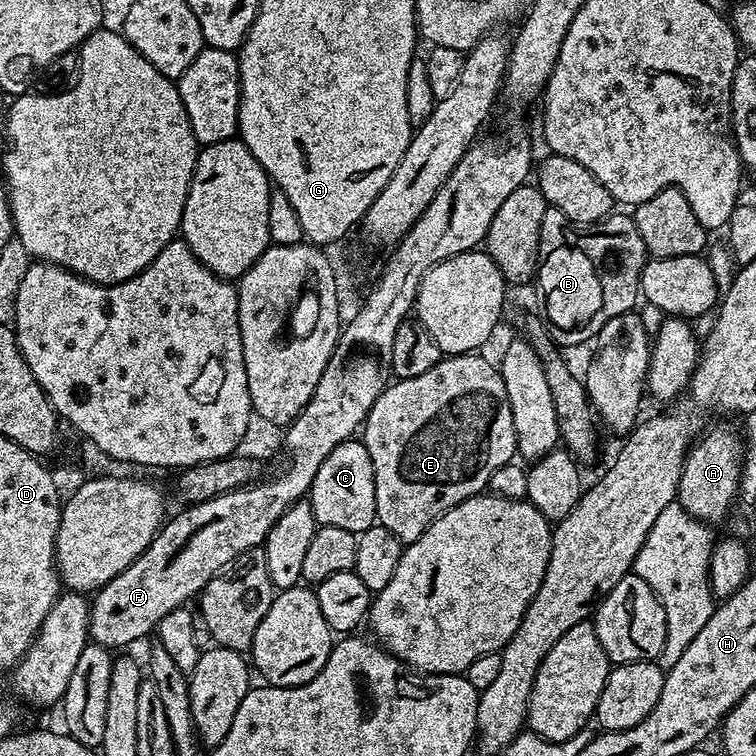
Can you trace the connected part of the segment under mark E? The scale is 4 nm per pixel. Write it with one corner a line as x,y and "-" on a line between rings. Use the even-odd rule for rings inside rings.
465,354
462,356
448,356
442,358
426,374
418,374
418,378
406,378
396,380
385,387
384,392
374,402
370,414
364,419
362,425
362,442
366,446
366,454
370,454
370,462
374,470
374,502
376,503
376,518
390,534
397,536
401,545
407,546
414,543
419,536
431,526
432,523
448,508
455,504
461,504
466,498
479,496
485,491
484,488
492,480
492,475
499,468
504,468
511,462
512,456
517,455
516,435
514,434
514,418
510,414
510,402
504,399
504,383
500,377
500,369
495,363
492,364
484,354
-
436,392
444,400
436,400

